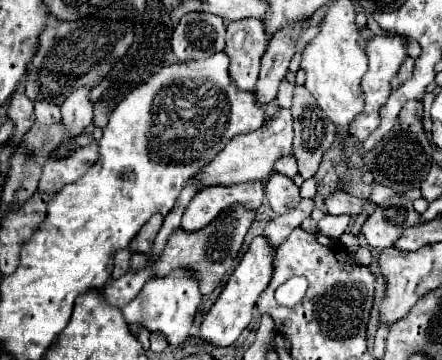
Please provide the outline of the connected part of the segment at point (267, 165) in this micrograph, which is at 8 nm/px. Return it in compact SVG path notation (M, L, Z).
M279 108L271 118L265 120L261 130L253 130L249 134L239 134L237 138L231 138L225 150L221 150L221 154L217 154L217 158L213 158L213 162L209 162L205 170L201 170L201 174L195 174L193 178L197 178L197 182L203 182L201 184L203 188L213 186L213 184L233 186L233 184L253 182L253 180L263 182L265 178L273 174L273 164L281 156L291 154L291 142L293 142L291 112L285 108Z

